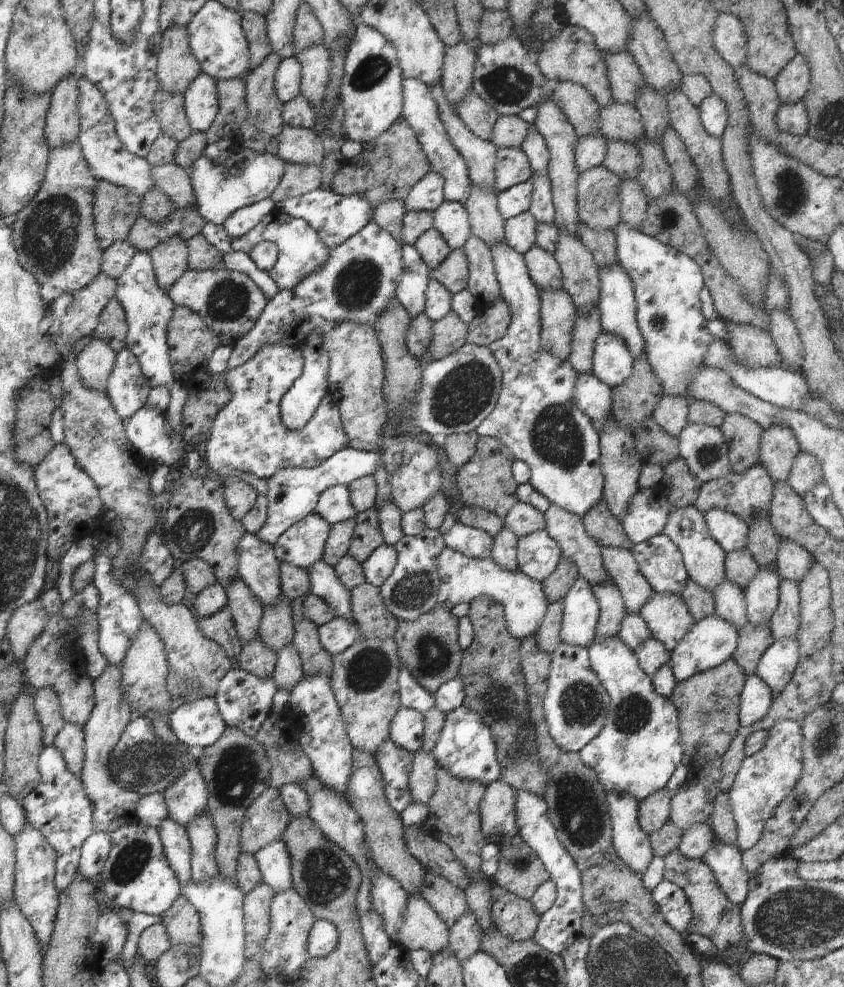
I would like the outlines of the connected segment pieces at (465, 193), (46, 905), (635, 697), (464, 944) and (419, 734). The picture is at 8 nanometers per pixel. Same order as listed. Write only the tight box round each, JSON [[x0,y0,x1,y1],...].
[[403,77,471,205],[13,822,59,952],[579,636,684,802],[449,910,484,963],[389,707,424,753]]

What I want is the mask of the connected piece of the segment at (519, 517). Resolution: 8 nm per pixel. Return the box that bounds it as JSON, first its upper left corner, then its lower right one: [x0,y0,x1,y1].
[504,501,546,538]

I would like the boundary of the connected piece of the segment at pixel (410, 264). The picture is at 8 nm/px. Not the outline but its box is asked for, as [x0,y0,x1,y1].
[395,244,431,320]

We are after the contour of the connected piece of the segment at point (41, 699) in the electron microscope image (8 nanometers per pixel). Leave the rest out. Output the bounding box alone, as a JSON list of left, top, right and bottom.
[34,687,64,747]

